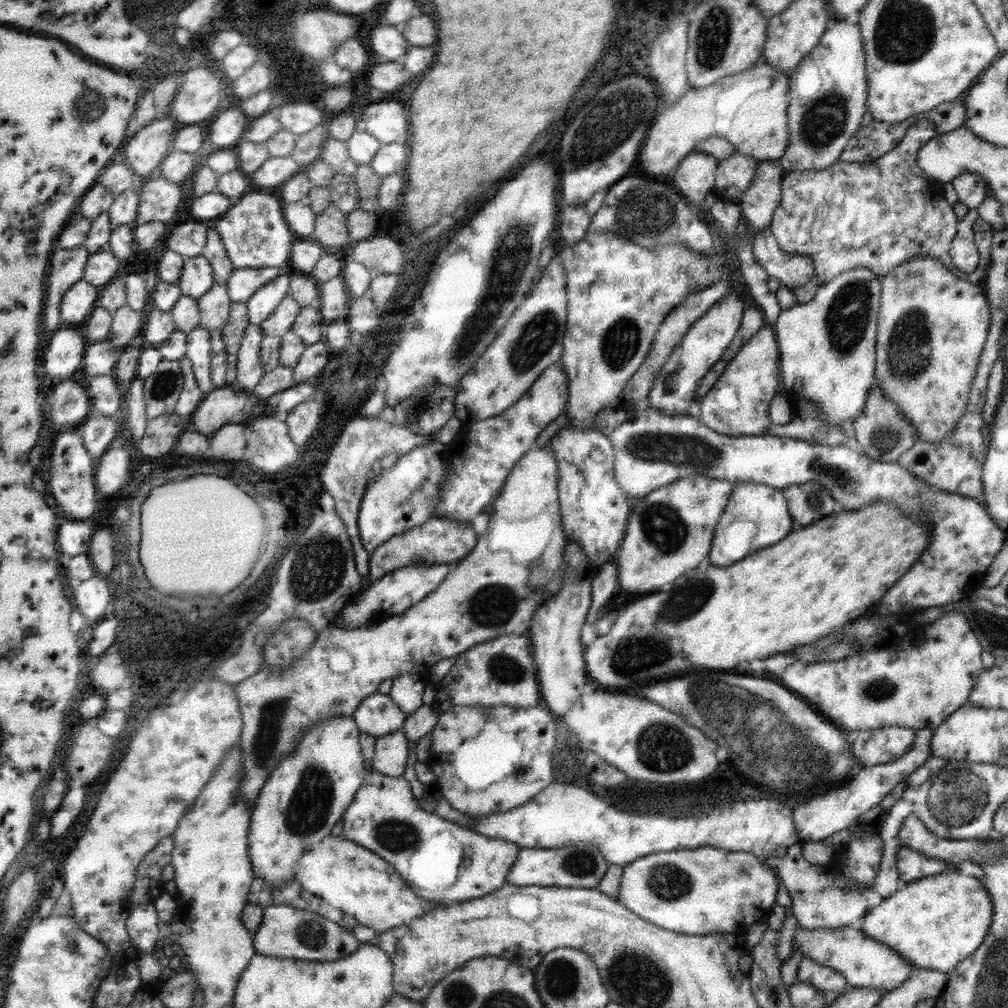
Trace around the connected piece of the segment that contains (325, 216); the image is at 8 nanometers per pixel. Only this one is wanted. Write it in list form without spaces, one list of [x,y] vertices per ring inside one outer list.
[[[331,204],[315,218],[313,240],[324,246],[344,246],[351,242],[345,223],[347,215]]]

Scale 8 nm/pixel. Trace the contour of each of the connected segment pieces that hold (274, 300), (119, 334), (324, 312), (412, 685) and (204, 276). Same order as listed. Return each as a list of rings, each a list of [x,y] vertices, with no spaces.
[[[279,274],[264,286],[261,286],[245,303],[249,321],[261,325],[274,309],[289,294],[290,276]]]
[[[127,304],[112,312],[113,321],[105,338],[117,348],[126,346],[144,326],[144,314],[136,312]]]
[[[335,276],[318,286],[321,302],[318,309],[322,318],[330,321],[346,321],[349,314],[349,303],[352,298],[347,292],[347,286],[342,276]]]
[[[400,674],[393,679],[391,691],[387,694],[398,708],[409,715],[423,704],[422,695],[426,681],[419,675]]]
[[[202,255],[186,257],[180,278],[176,285],[182,295],[200,298],[214,286],[214,271],[210,263]]]

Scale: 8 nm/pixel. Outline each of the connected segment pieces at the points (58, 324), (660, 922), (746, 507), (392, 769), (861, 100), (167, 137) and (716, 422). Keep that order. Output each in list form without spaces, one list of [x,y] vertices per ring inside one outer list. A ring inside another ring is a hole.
[[[83,245],[58,250],[50,260],[50,278],[44,306],[44,334],[50,338],[52,332],[62,328],[64,320],[60,314],[60,303],[64,293],[83,277],[83,270],[91,253]]]
[[[702,846],[690,850],[680,849],[680,852],[674,850],[674,852],[647,854],[646,856],[637,858],[634,862],[629,862],[626,866],[623,866],[619,896],[616,900],[640,918],[644,918],[644,920],[648,920],[648,922],[660,926],[660,928],[680,934],[703,935],[715,932],[742,932],[751,924],[765,921],[769,917],[772,907],[777,903],[776,894],[778,894],[778,879],[776,879],[774,871],[770,868],[769,861],[760,860],[757,856],[748,852],[732,852],[730,850],[712,848],[711,846]]]
[[[753,482],[736,484],[715,528],[710,562],[718,567],[732,566],[753,552],[773,546],[786,538],[792,531],[792,522],[782,489]]]
[[[402,731],[378,737],[371,766],[389,777],[402,777],[407,768],[408,739]]]
[[[855,20],[836,21],[833,28],[826,29],[820,42],[792,69],[790,88],[793,93],[788,106],[788,150],[779,160],[785,172],[821,170],[839,161],[846,144],[857,135],[861,120],[868,112],[868,70],[860,27]]]
[[[154,120],[128,140],[126,162],[139,181],[142,180],[142,176],[150,176],[161,166],[162,160],[172,150],[178,129],[172,120]]]
[[[765,324],[730,360],[726,370],[720,375],[716,384],[700,399],[695,407],[700,422],[708,428],[733,437],[760,436],[767,433],[772,421],[769,417],[769,406],[776,394],[780,379],[780,353],[776,335],[772,326]]]

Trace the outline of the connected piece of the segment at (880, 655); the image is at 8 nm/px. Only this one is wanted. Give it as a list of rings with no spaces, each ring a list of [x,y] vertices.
[[[944,613],[941,618],[934,620],[928,626],[928,632],[918,632],[914,636],[914,640],[910,640],[910,644],[902,644],[898,652],[890,652],[884,650],[872,650],[872,651],[860,651],[857,655],[852,655],[851,657],[845,657],[839,661],[834,662],[824,662],[818,661],[814,664],[803,663],[802,661],[790,668],[784,670],[782,674],[782,684],[790,690],[790,692],[798,694],[800,698],[812,702],[814,710],[822,714],[824,718],[828,719],[834,726],[841,728],[845,732],[849,731],[859,731],[859,730],[870,730],[879,729],[887,726],[900,726],[913,728],[915,730],[922,728],[935,729],[937,726],[941,725],[941,722],[946,720],[949,714],[952,714],[956,709],[959,709],[964,703],[969,699],[970,691],[974,687],[974,682],[980,676],[983,671],[982,658],[982,645],[977,641],[976,635],[972,632],[972,627],[968,625],[968,620],[960,613]]]

